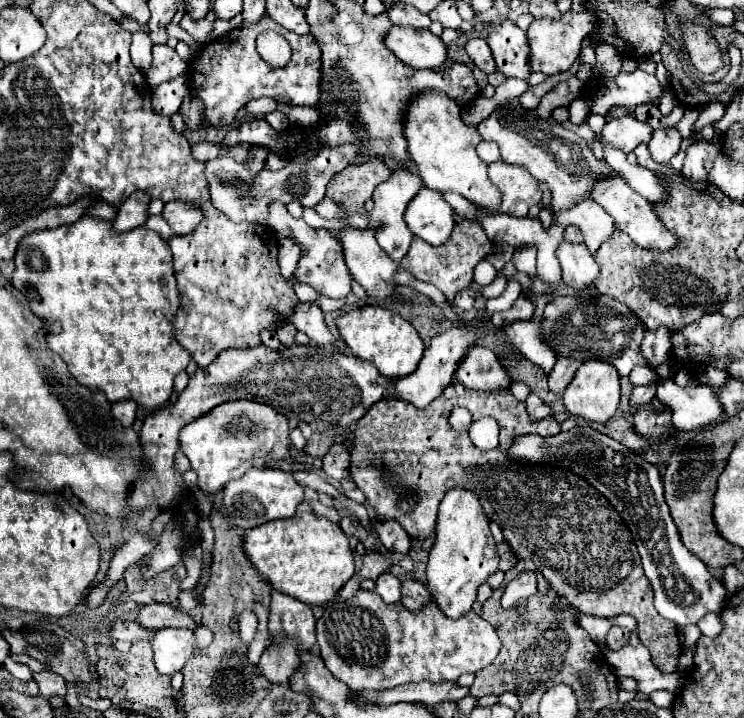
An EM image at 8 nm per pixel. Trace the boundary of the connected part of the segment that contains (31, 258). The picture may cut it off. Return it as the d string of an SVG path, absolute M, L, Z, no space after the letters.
M84 216L78 222L68 224L68 226L58 226L58 228L52 228L52 230L38 230L38 232L26 234L20 240L20 246L16 248L14 264L16 264L16 268L14 268L14 274L12 274L12 286L18 288L28 298L32 312L48 322L48 346L50 346L50 350L56 352L68 364L70 374L82 386L102 388L110 402L132 398L140 406L150 408L150 410L160 408L168 402L168 398L174 390L174 378L178 376L178 372L182 372L188 366L190 354L172 336L170 320L178 310L178 292L176 292L176 280L174 280L174 270L172 270L172 252L168 250L168 244L156 232L148 230L146 226L138 226L130 232L114 232L112 222L100 220L100 218L94 218L94 216L92 218Z

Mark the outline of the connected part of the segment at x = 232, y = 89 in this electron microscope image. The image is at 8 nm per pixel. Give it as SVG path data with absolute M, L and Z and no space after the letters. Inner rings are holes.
M264 16L256 24L242 24L234 28L224 38L204 44L190 66L190 88L192 94L202 98L206 106L206 120L210 126L228 126L234 122L236 112L254 98L274 98L292 106L316 106L320 100L320 46L312 34L294 34L272 22ZM264 30L276 30L282 34L290 48L292 56L284 68L270 68L256 52L256 36Z

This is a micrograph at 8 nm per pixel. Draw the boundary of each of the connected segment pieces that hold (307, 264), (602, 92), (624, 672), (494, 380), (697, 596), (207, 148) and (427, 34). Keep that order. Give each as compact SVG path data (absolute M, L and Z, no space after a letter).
M270 202L268 204L270 214L268 214L268 226L276 232L278 238L290 238L300 246L300 260L294 270L294 278L298 282L304 282L312 286L318 294L328 296L328 298L346 298L350 294L350 272L344 266L344 256L338 240L324 228L312 228L308 226L302 218L296 220L294 216L288 214L286 206L282 202Z
M642 70L632 74L618 74L602 84L596 94L596 100L590 106L592 114L606 114L610 106L638 106L648 100L660 100L666 88L658 82L656 76L650 76Z
M628 644L618 652L608 650L608 664L614 668L616 676L634 678L638 684L638 690L646 696L656 690L674 692L680 686L680 674L678 672L672 672L672 674L660 672L654 666L648 648L642 644L638 644L636 648Z
M474 346L468 352L468 356L460 362L456 370L456 380L472 390L486 392L510 390L512 384L512 378L508 370L500 364L498 356L484 346Z
M590 426L560 432L550 438L524 436L510 448L514 462L530 458L530 454L534 454L540 464L556 464L574 470L612 502L632 532L634 544L642 556L646 578L654 588L654 606L664 618L674 620L682 628L686 624L696 624L708 612L720 612L724 608L728 590L710 574L704 562L700 562L700 558L688 552L680 542L680 534L670 518L668 504L664 502L660 472L654 464Z
M198 142L198 144L192 144L192 156L200 162L208 162L212 158L216 158L220 152L220 146L216 144L210 144L210 142Z
M394 26L384 42L404 64L412 68L440 70L448 62L444 42L430 30Z

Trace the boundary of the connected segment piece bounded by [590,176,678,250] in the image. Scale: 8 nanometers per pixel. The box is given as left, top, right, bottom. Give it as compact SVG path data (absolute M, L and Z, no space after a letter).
M608 176L608 178L598 180L592 188L594 190L592 190L590 198L594 202L598 202L608 214L612 214L616 226L622 232L626 232L638 246L642 246L642 248L654 248L654 250L670 250L672 246L678 244L678 238L674 234L670 234L664 228L664 224L658 220L658 216L654 214L652 204L646 198L642 198L640 194L636 194L624 180Z

